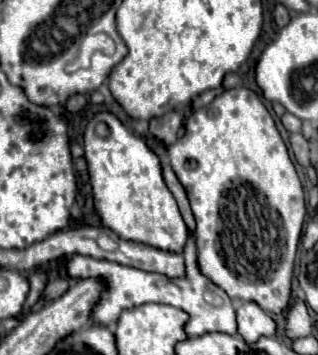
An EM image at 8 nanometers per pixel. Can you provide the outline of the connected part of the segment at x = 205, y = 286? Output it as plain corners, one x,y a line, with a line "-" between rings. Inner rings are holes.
188,235
186,240
186,276
184,278
166,278
156,272
144,272
140,268
130,268
124,264
108,262
108,260
94,260
90,256
68,256
66,258
66,274
72,280
84,280
84,278
96,278
102,282
100,300
92,308
92,322
94,324
106,324
108,328
114,328
118,322
122,310
132,310
136,306
156,302
156,304
170,304
174,308
180,308
188,314
188,322
184,324
184,332
188,336
202,336
206,332
224,332
224,334
236,334
236,312
226,296
224,290
220,290
216,284
212,284
202,272
198,270
197,249
195,237
-
206,292
212,292
220,298
220,304
210,304
204,296

